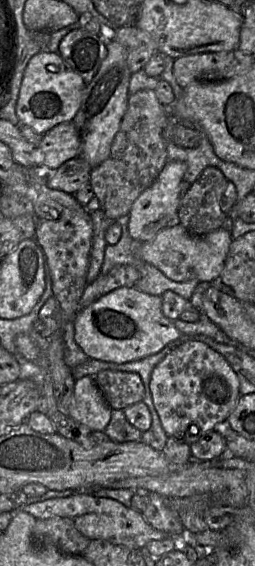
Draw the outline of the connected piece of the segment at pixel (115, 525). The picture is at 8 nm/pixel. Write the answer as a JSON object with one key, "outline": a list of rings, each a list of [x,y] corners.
{"outline":[[[76,493],[64,498],[52,498],[41,502],[25,504],[17,508],[29,513],[36,519],[47,519],[53,516],[71,518],[75,527],[90,540],[101,539],[130,549],[144,549],[153,540],[168,538],[168,534],[153,528],[142,512],[126,507],[122,503],[92,495]]]}

